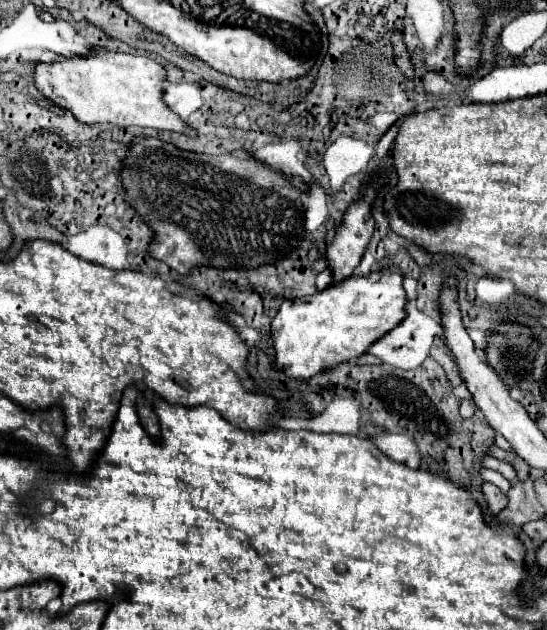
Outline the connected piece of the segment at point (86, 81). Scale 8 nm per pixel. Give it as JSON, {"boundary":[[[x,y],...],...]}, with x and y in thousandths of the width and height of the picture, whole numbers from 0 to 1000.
{"boundary":[[[172,78],[165,87],[113,90],[113,97],[62,103],[62,132],[69,144],[106,170],[132,176],[150,195],[205,195],[216,202],[252,198],[358,214],[355,205],[318,183],[296,160],[300,122],[300,106],[282,94],[197,78]]]}

